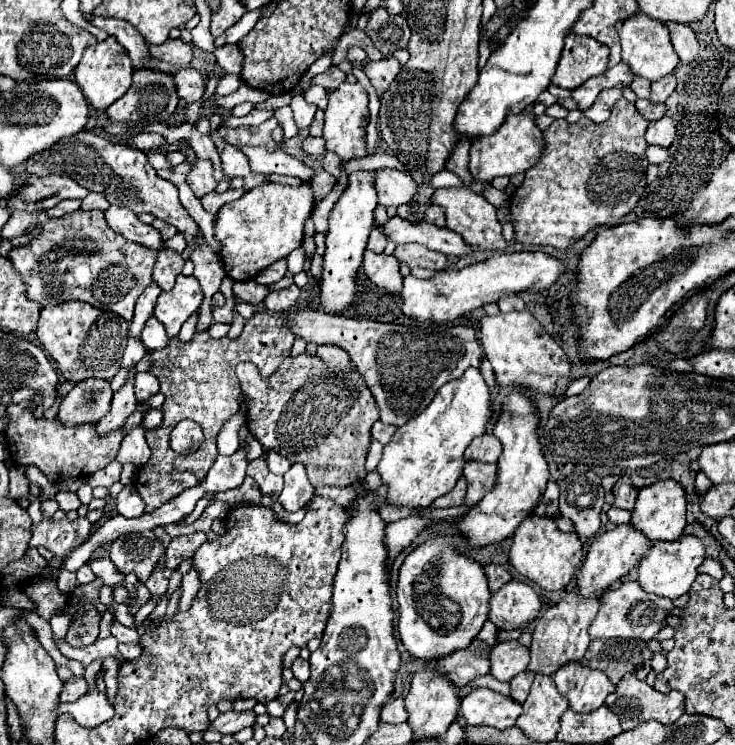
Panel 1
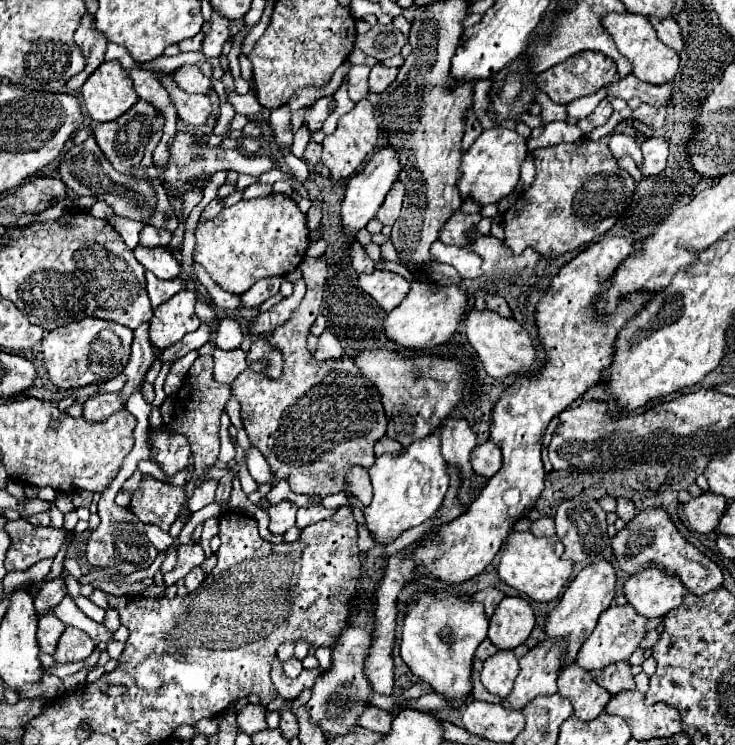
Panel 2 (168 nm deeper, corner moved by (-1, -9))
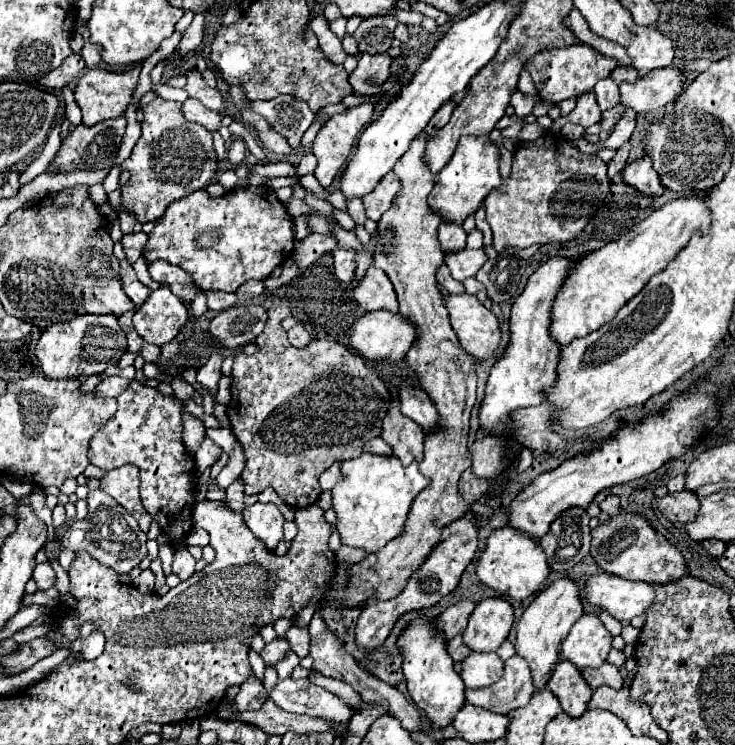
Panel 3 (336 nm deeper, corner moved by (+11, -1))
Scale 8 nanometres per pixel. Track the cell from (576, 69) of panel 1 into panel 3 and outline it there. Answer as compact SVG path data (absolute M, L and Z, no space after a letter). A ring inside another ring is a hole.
M576 43L570 47L562 47L562 49L544 49L536 55L532 55L524 65L524 69L532 75L532 79L536 83L536 91L538 91L540 99L556 103L556 105L564 99L580 97L582 93L592 91L596 81L610 77L610 73L616 67L618 67L616 59L608 59L584 43Z

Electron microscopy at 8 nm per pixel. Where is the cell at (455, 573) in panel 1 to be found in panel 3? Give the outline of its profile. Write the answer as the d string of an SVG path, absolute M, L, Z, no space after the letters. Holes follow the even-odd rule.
M416 619L400 637L398 647L404 657L404 679L408 685L408 693L414 705L426 713L426 719L434 729L444 729L454 721L454 715L464 707L464 683L460 683L460 675L454 671L454 663L446 653L444 637L434 631L434 621Z

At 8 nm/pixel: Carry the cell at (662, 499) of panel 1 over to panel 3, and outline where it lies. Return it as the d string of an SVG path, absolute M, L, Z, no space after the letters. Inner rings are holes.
M620 513L610 517L606 523L592 529L590 555L596 565L616 577L644 583L670 583L686 575L686 563L678 549L674 549L664 535L656 533L648 521L638 513Z

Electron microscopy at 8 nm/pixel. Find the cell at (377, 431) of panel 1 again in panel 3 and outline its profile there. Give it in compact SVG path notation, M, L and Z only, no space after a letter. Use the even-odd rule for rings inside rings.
M376 437L372 441L368 441L364 445L364 453L372 453L372 455L392 455L392 447L388 447L388 443L384 443L382 437Z

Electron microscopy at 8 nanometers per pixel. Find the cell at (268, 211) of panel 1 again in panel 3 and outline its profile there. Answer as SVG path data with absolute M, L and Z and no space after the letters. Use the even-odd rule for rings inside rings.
M246 185L224 193L222 197L210 197L204 189L200 189L180 201L170 203L166 213L154 223L154 229L148 233L144 257L148 265L156 259L164 259L172 265L184 267L204 291L220 289L232 293L250 279L264 281L266 277L270 277L270 273L290 257L292 249L292 219L286 215L286 207L278 201L274 189Z

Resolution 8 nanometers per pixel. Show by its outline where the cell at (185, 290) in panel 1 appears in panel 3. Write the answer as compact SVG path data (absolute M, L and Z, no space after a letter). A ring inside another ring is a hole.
M160 287L150 293L146 303L136 309L132 321L138 335L152 345L162 347L164 343L172 341L188 319L188 311L168 287Z

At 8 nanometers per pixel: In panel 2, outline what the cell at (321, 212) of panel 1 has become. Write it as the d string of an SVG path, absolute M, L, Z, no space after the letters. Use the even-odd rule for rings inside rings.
M306 257L300 263L306 281L306 297L288 323L276 327L270 343L284 355L280 379L268 379L252 369L242 371L232 383L232 395L242 405L244 429L250 443L264 453L274 469L298 469L298 493L332 495L344 489L344 477L354 465L372 467L374 435L376 441L386 435L386 415L376 387L358 371L350 357L336 361L316 361L308 347L306 335L322 305L326 287L326 257Z

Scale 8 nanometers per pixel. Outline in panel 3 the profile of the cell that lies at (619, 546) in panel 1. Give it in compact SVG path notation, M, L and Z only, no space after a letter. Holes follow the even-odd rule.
M558 579L552 585L548 585L544 591L540 591L534 601L526 607L526 611L522 613L518 627L516 627L516 655L522 657L532 673L532 681L534 687L546 689L548 679L552 675L554 665L558 663L558 655L560 655L560 643L562 639L568 635L570 627L582 617L582 603L578 597L578 587L574 581L570 579Z

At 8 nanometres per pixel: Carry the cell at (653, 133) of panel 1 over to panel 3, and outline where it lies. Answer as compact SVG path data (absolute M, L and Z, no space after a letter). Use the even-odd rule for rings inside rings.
M648 155L630 163L624 169L624 183L636 187L642 195L648 197L660 197L664 193L660 179L652 167L652 159L648 159Z

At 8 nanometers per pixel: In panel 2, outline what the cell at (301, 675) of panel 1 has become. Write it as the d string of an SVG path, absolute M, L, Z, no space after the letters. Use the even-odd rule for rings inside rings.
M290 657L290 659L282 665L282 669L284 669L284 675L286 675L286 677L296 679L296 677L300 675L300 671L302 671L302 663L300 663L296 657Z

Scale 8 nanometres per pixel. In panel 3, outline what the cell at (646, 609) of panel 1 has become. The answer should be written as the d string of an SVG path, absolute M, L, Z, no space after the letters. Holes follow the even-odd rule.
M590 613L582 615L570 629L568 637L560 645L562 659L570 661L576 669L600 667L612 649L612 635L602 621Z

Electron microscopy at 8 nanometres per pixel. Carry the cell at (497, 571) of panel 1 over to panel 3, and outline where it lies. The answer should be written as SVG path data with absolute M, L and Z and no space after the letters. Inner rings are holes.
M462 599L460 603L448 607L436 621L436 631L440 631L444 635L444 639L454 639L456 635L460 635L464 631L464 627L468 625L468 617L474 611L474 601L470 599Z

